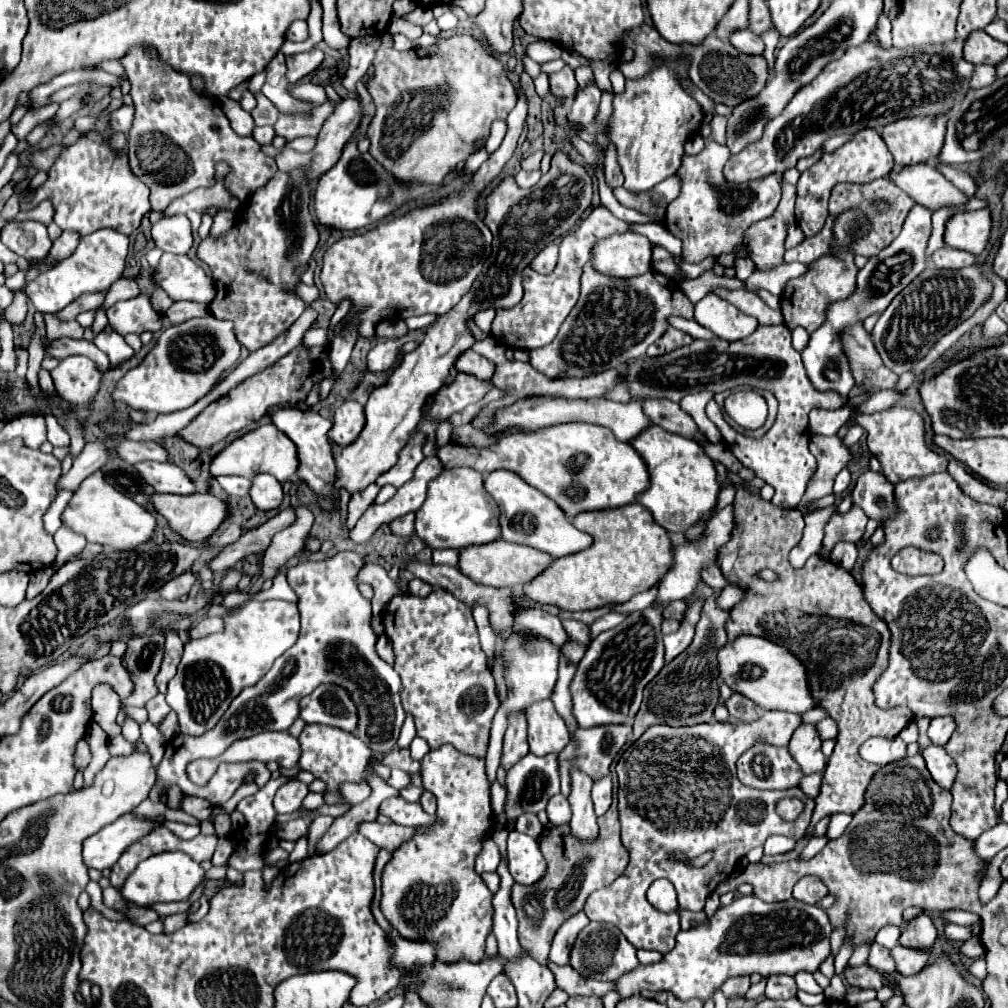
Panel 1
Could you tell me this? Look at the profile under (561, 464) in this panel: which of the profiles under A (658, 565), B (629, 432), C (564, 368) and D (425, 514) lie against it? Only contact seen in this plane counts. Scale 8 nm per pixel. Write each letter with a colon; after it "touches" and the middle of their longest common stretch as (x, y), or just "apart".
A: touches (602, 509)
B: touches (580, 422)
C: apart
D: touches (467, 467)

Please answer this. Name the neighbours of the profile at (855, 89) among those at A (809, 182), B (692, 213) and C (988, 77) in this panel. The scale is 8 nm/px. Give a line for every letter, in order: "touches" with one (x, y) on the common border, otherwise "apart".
A: touches (866, 128)
B: touches (748, 181)
C: touches (971, 78)

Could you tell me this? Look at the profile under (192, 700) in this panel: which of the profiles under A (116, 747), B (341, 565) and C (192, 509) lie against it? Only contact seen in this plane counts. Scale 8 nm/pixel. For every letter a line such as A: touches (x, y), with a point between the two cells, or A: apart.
A: apart
B: touches (254, 683)
C: apart

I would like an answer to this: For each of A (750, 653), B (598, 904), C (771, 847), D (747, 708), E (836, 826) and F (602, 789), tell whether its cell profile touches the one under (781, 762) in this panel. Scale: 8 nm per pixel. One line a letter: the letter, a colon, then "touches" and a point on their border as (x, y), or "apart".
A: apart
B: touches (758, 787)
C: apart
D: apart
E: apart
F: apart

